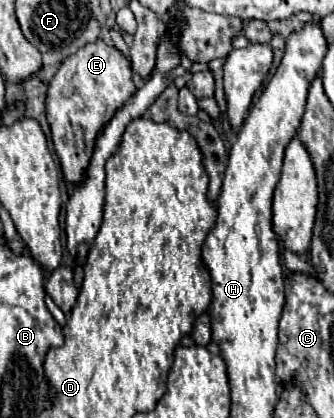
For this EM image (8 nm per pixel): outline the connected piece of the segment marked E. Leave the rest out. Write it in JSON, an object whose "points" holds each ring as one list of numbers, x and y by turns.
{"points":[[102,39,86,43,74,55,62,61,46,93,46,117,50,123,56,155,62,163,68,183,80,183,84,179,84,171,100,129,134,93,136,85,132,81,130,61,124,53,112,45,106,45]]}

